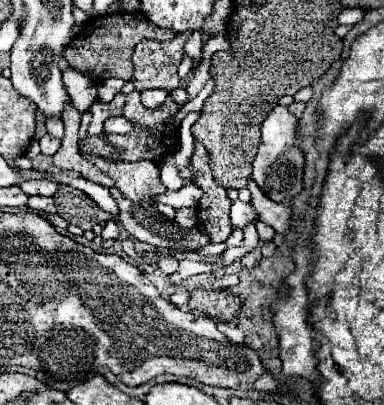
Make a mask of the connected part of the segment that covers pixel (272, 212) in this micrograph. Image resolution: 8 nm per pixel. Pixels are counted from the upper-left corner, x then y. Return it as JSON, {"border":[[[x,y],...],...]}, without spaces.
{"border":[[[254,180],[248,184],[248,190],[252,192],[252,206],[254,210],[258,212],[260,220],[266,222],[268,226],[272,226],[276,232],[284,234],[290,230],[290,220],[292,220],[292,210],[284,204],[276,204],[276,202],[270,202],[260,190],[258,190],[258,184],[254,184]]]}

